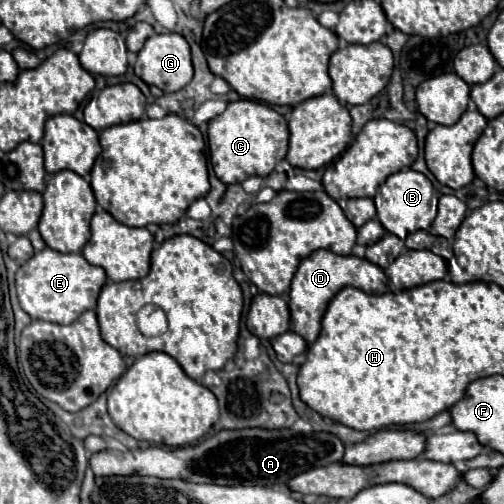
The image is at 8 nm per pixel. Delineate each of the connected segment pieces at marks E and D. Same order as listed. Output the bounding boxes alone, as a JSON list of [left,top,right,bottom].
[[15,248,107,324],[288,250,387,344]]

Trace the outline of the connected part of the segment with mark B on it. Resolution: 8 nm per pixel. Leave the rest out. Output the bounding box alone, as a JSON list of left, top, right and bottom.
[375,168,440,240]

